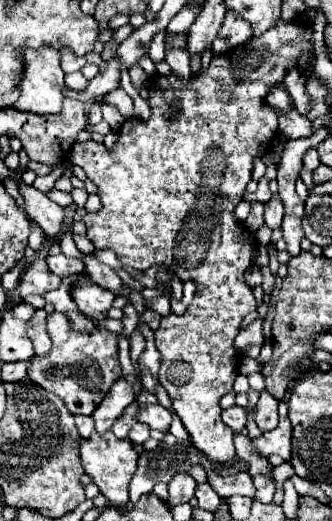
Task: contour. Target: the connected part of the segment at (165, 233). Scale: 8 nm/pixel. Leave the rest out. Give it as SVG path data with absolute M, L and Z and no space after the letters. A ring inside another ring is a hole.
M303 16L301 18L301 24L299 20L293 20L293 22L277 22L271 30L259 34L259 36L253 36L251 42L245 42L243 48L235 48L235 50L229 50L227 54L215 54L209 68L207 70L199 70L197 74L193 74L189 80L183 80L179 78L177 74L169 74L169 76L153 76L149 80L149 106L151 106L151 118L149 120L137 120L137 118L129 118L123 122L121 126L121 134L119 134L119 140L115 144L115 148L111 152L107 152L107 148L103 144L97 144L97 142L77 142L77 146L73 146L71 154L69 154L69 162L71 164L77 164L85 170L87 178L99 188L99 198L103 202L103 208L95 214L85 214L83 216L83 222L87 224L87 238L95 244L95 248L111 248L115 250L117 258L125 264L125 266L131 266L135 270L147 270L151 266L161 266L165 264L169 270L173 270L177 274L177 278L181 282L187 282L187 280L193 280L197 284L197 292L195 292L195 302L189 304L187 312L183 316L175 316L175 314L169 314L169 316L163 316L161 320L161 326L159 330L155 332L155 346L161 354L161 368L159 368L159 382L161 386L167 390L167 394L171 396L171 402L173 402L173 408L177 412L177 416L181 418L183 426L187 428L189 436L191 436L191 442L193 446L199 448L199 452L205 454L205 458L211 462L211 464L223 464L223 466L229 466L231 462L237 460L237 454L235 454L235 446L233 446L233 430L229 426L223 424L221 420L221 406L219 406L219 400L221 396L229 394L233 390L233 382L235 382L235 376L237 376L237 352L235 352L235 346L233 346L233 340L235 336L239 334L239 326L245 318L245 314L257 310L257 302L253 298L253 292L251 288L245 284L245 270L253 264L251 262L251 254L255 252L255 238L251 236L251 232L247 232L243 228L243 224L235 218L235 206L243 200L243 194L245 194L245 186L247 182L251 180L251 170L253 170L253 162L255 158L263 156L267 150L269 150L269 144L273 144L273 140L277 138L277 118L279 118L279 110L271 108L265 98L267 94L271 92L271 88L279 86L279 88L287 88L285 86L285 74L291 70L291 68L297 68L297 62L301 56L305 54L311 54L313 52L313 26L309 20L305 20ZM171 106L177 108L175 114L171 114Z

